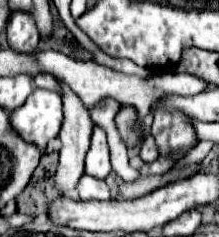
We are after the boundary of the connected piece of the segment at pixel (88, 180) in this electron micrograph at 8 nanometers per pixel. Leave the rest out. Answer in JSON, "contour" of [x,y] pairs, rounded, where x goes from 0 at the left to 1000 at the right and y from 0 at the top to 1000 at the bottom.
{"contour":[[[384,738],[365,764],[356,764],[356,789],[347,789],[356,823],[374,848],[411,848],[411,840],[447,840],[447,848],[493,848],[502,840],[502,806],[493,806],[493,781],[457,755],[429,755],[411,738]]]}

